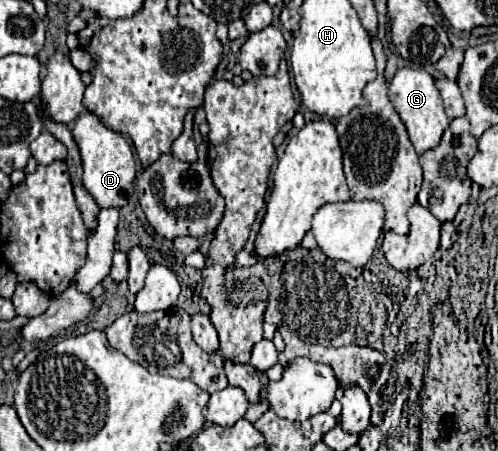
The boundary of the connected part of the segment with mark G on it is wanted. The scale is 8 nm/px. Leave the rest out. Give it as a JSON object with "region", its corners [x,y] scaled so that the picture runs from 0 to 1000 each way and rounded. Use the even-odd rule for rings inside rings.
{"region":[[[799,153],[791,175],[783,180],[783,206],[779,206],[791,242],[799,246],[807,273],[815,277],[819,304],[835,330],[839,344],[847,344],[859,330],[871,330],[884,308],[892,286],[904,277],[904,264],[892,251],[888,237],[888,215],[871,188],[871,175],[851,157],[851,153]]]}

